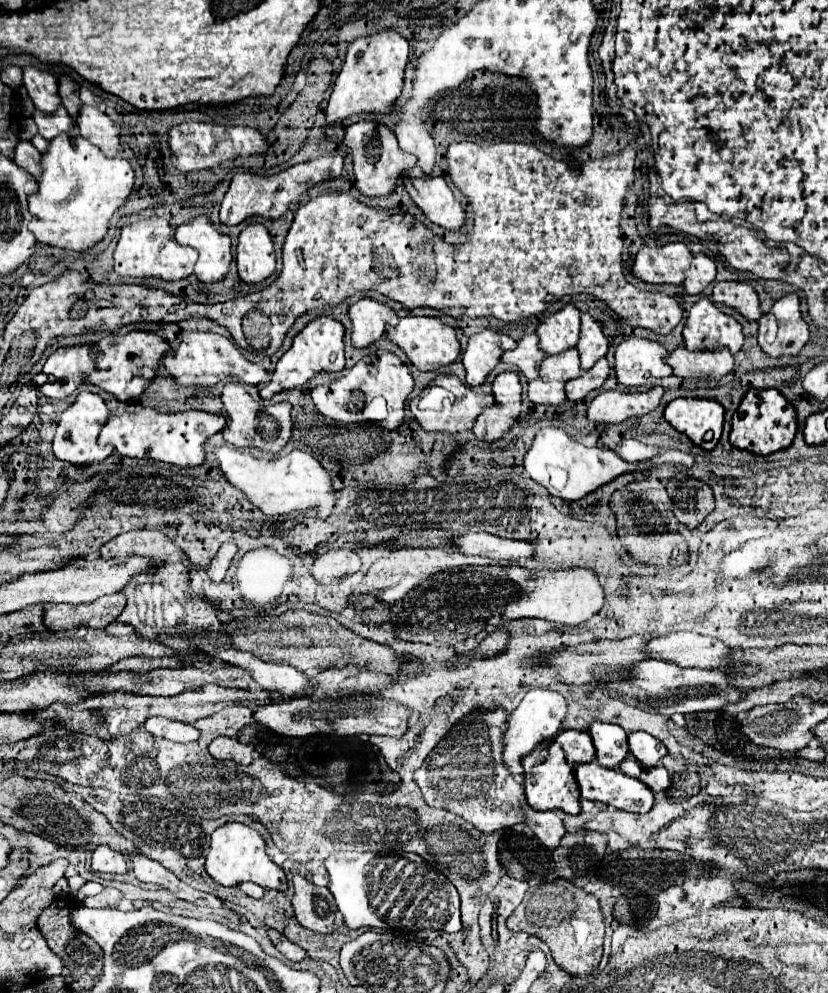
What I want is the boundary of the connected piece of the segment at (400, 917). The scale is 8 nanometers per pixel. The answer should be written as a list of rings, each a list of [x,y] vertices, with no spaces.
[[[340,851],[326,859],[326,869],[330,875],[328,889],[350,929],[370,927],[408,931],[424,943],[434,941],[442,933],[456,933],[462,929],[456,887],[414,853],[398,857],[372,851]]]

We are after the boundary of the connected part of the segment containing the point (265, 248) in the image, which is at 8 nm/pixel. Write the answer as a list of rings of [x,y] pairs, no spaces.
[[[250,225],[238,237],[236,265],[240,279],[248,285],[266,281],[276,271],[276,255],[264,225]]]

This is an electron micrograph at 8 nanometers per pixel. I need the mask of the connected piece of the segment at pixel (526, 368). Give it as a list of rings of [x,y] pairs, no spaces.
[[[532,333],[532,335],[524,335],[518,341],[518,347],[514,351],[506,351],[502,355],[502,361],[516,365],[524,373],[524,377],[532,381],[538,377],[540,363],[544,357],[546,357],[546,353],[542,353],[542,349],[538,345],[538,335]]]

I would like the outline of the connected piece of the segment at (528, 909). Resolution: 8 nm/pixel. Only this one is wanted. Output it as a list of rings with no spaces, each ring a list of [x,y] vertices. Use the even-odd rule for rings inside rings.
[[[556,879],[552,883],[542,883],[536,889],[528,889],[506,925],[512,931],[524,931],[542,939],[550,947],[554,961],[572,975],[584,977],[592,973],[602,959],[604,921],[598,899],[566,879]]]

